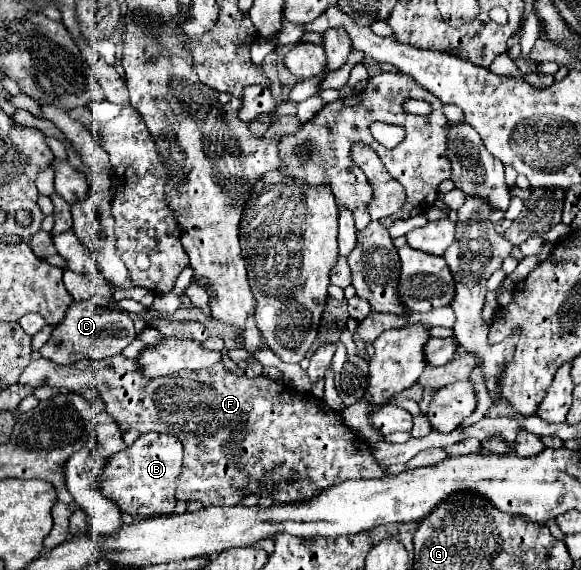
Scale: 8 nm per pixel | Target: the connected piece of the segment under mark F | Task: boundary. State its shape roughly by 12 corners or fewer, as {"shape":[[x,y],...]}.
{"shape":[[124,354],[18,384],[98,388],[126,444],[184,446],[182,502],[312,498],[384,476],[324,400],[222,362]]}

